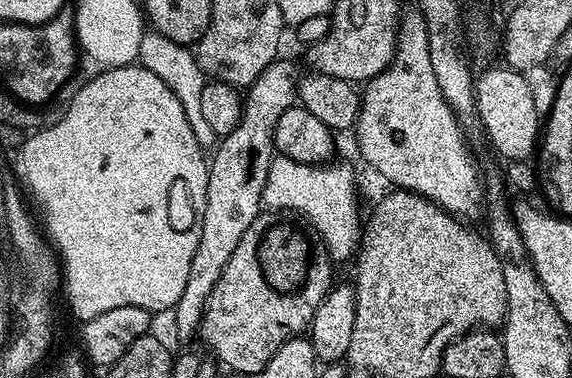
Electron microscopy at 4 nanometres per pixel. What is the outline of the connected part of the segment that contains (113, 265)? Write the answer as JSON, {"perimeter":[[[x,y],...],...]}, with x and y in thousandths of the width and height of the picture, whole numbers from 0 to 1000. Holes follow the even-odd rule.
{"perimeter":[[[241,169],[180,180],[171,193],[168,206],[156,209],[140,238],[136,233],[129,241],[124,265],[115,272],[117,294],[98,323],[94,315],[75,341],[59,347],[49,362],[54,368],[42,381],[40,399],[33,407],[33,429],[30,426],[30,458],[45,511],[56,513],[68,532],[68,545],[82,574],[79,619],[87,648],[100,664],[100,683],[110,690],[110,767],[117,775],[126,836],[138,841],[140,854],[163,847],[163,836],[177,836],[177,825],[191,825],[191,815],[231,810],[266,825],[297,823],[309,804],[309,794],[316,794],[316,772],[323,772],[323,741],[330,741],[330,698],[337,698],[337,667],[344,667],[351,624],[365,437],[357,389],[348,384],[344,360],[337,360],[337,339],[330,339],[330,307],[323,307],[316,265],[302,254],[302,243],[288,222],[288,212],[281,212],[281,201],[267,201],[260,180]],[[308,495],[325,521],[313,548],[297,540],[297,524]]]}

